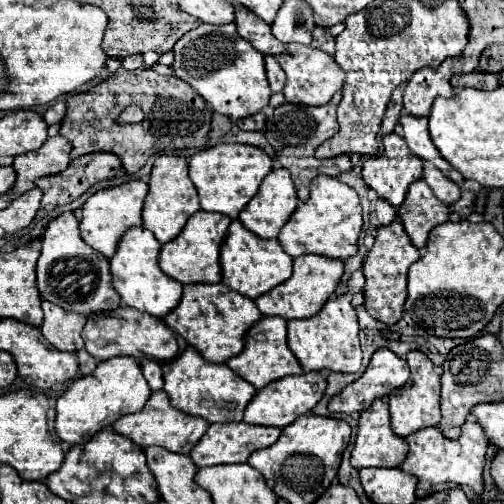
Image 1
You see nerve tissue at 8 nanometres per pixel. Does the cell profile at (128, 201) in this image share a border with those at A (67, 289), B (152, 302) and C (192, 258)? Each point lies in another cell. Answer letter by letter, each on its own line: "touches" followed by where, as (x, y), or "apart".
A: touches (90, 245)
B: touches (121, 236)
C: apart

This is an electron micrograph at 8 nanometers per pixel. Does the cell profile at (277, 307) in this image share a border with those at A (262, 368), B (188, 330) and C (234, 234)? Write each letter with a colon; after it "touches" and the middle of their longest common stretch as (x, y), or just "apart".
A: touches (276, 316)
B: touches (258, 308)
C: touches (279, 283)

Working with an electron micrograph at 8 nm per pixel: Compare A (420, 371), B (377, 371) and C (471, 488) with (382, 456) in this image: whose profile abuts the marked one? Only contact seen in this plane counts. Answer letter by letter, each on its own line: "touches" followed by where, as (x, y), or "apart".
A: touches (390, 421)
B: touches (371, 403)
C: touches (407, 451)

